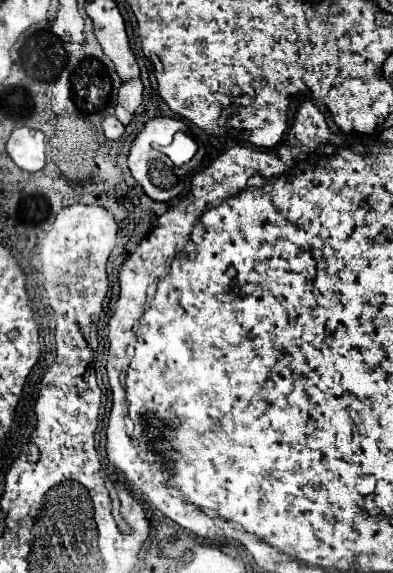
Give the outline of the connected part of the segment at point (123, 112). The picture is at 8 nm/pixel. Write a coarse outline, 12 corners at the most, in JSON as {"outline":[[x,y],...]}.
{"outline":[[141,79],[121,83],[115,113],[129,125],[133,111],[141,105]]}

